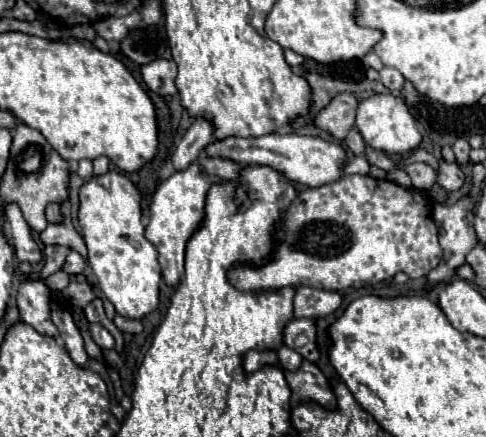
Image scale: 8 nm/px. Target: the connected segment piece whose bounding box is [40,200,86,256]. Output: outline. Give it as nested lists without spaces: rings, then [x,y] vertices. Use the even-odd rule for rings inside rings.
[[[64,200],[60,204],[60,212],[62,212],[62,222],[58,224],[48,224],[46,230],[40,234],[44,244],[60,244],[66,246],[68,250],[80,252],[80,256],[86,256],[86,244],[82,240],[82,236],[74,230],[72,220],[70,220],[70,200]]]

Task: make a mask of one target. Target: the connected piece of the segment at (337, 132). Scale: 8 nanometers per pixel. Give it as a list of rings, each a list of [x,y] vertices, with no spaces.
[[[338,94],[312,118],[312,124],[326,130],[332,138],[344,140],[348,130],[354,126],[356,106],[358,100],[352,94]]]

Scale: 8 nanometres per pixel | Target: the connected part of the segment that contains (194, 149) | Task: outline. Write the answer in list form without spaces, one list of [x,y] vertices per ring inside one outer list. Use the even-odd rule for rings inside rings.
[[[204,116],[196,118],[172,156],[174,168],[176,170],[186,168],[190,162],[194,162],[198,158],[198,154],[204,150],[204,146],[210,144],[212,140],[214,140],[214,124]]]

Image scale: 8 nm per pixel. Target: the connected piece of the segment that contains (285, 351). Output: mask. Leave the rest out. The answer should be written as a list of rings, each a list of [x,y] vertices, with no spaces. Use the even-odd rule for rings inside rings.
[[[280,346],[278,348],[278,356],[280,356],[280,362],[284,369],[295,372],[302,362],[302,356],[294,350],[290,350],[288,346]]]

